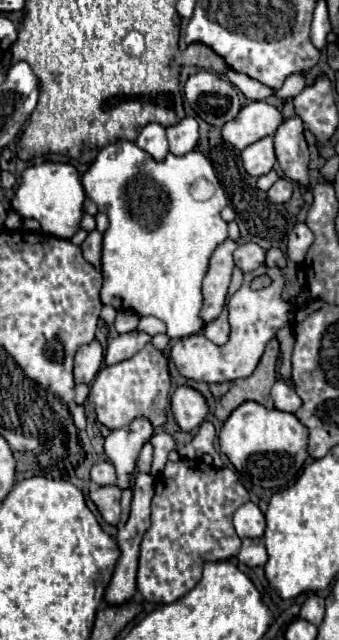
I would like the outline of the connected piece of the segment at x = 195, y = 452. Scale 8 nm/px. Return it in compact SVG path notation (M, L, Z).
M204 421L196 433L196 437L184 445L178 453L182 459L200 459L204 453L214 455L214 425L210 421Z

